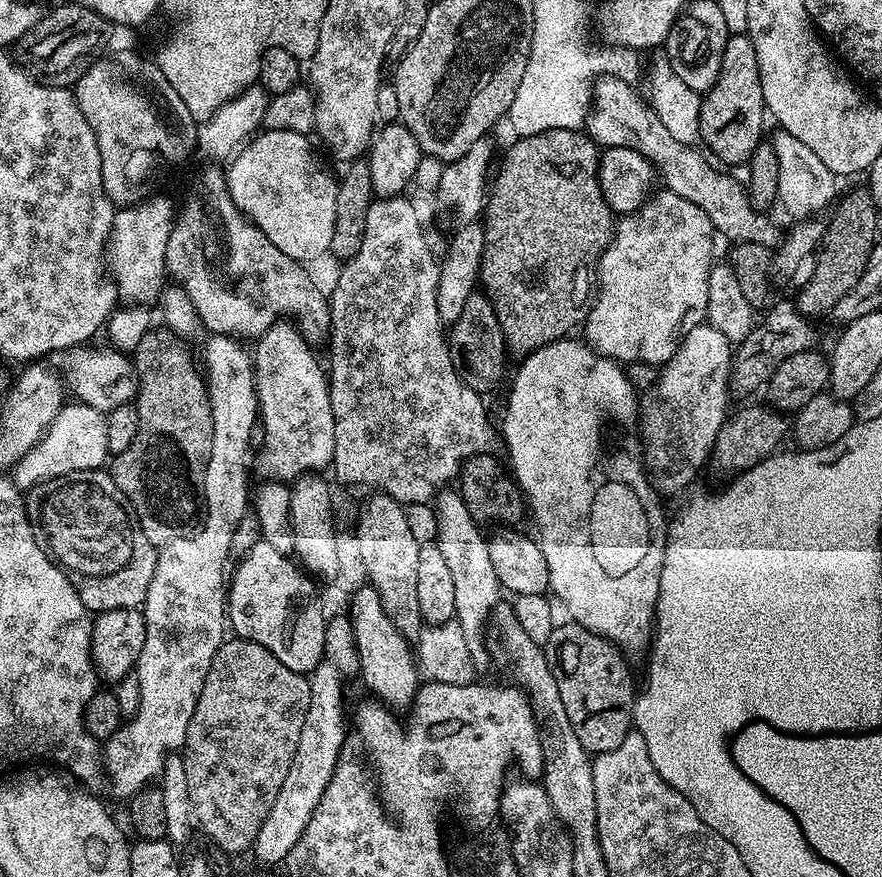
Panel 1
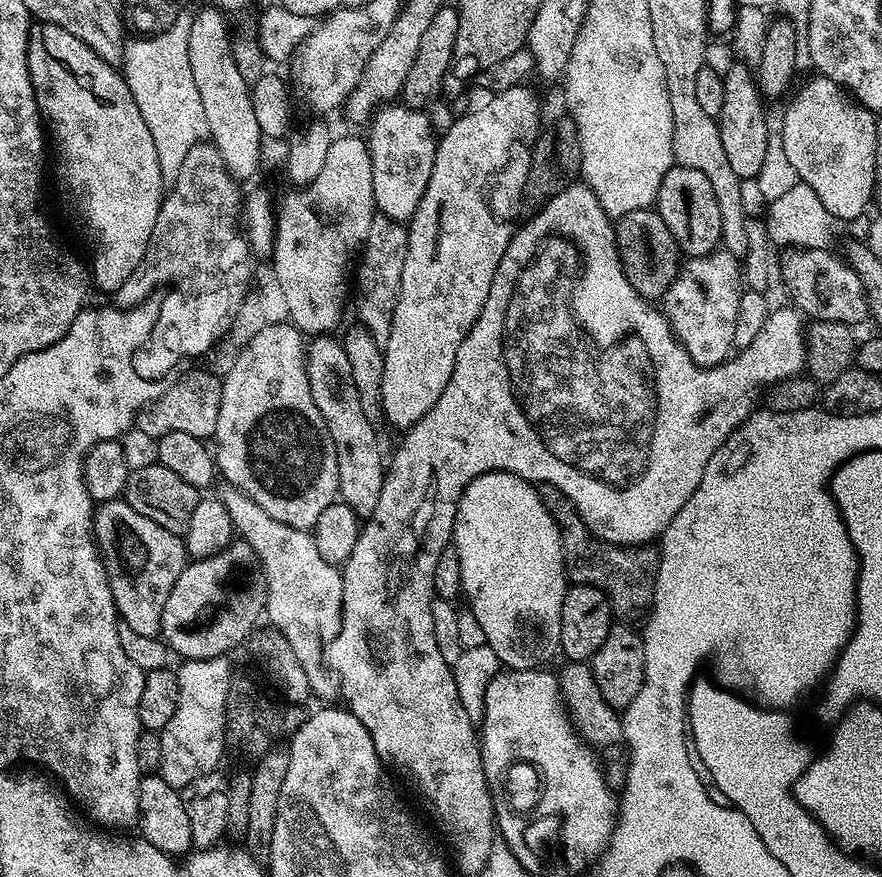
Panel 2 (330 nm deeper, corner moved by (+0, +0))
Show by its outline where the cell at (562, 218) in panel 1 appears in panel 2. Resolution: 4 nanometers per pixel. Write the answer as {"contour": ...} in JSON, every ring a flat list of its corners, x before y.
{"contour":[[652,208,634,210,619,217,614,227,620,261,624,263,624,273,626,278,630,278,630,286,634,286,644,300,659,301,682,267,682,253,674,234,670,234,666,222,662,222,659,212]]}

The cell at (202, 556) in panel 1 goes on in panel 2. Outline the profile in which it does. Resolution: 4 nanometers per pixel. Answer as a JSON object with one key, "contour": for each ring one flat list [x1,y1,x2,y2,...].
{"contour":[[227,655,205,660,187,660,175,669,178,678,178,710,174,718,166,722,159,736,162,752,158,774,170,786,184,790,195,780,208,776,220,764,220,755,226,745,226,717,228,715,228,691,234,679,234,671,228,665]]}

